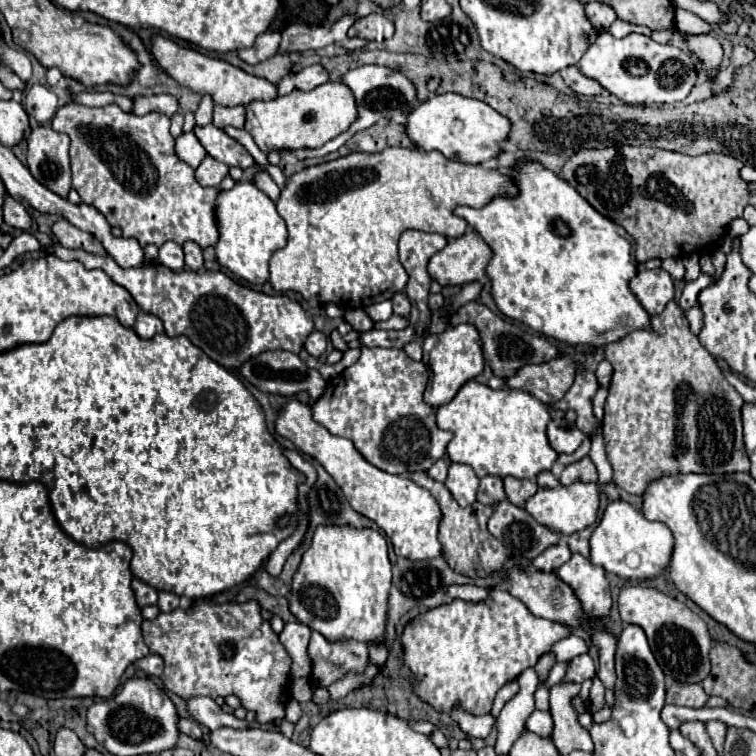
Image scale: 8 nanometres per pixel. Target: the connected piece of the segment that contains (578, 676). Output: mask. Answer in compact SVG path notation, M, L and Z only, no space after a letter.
M578 655L576 659L572 659L568 663L568 671L566 671L564 681L582 683L584 679L592 679L594 675L596 675L596 669L594 669L594 663L592 663L590 655Z

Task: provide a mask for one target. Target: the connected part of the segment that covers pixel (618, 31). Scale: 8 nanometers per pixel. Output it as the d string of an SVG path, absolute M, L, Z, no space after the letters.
M616 19L616 21L610 25L608 31L610 31L616 39L622 39L622 37L626 37L626 35L630 35L630 33L652 35L652 31L650 31L648 27L642 27L642 25L630 25L630 23L624 23L624 21L620 21L620 19Z

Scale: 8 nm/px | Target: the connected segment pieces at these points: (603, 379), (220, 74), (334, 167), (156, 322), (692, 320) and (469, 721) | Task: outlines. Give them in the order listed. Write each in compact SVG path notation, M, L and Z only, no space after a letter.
M604 359L604 361L600 361L598 367L596 367L598 385L600 385L600 387L608 387L608 385L610 385L610 377L612 377L612 367L610 367L610 363Z
M162 35L154 37L154 41L152 41L152 55L158 61L158 65L174 81L178 81L182 87L188 87L188 89L192 89L196 93L212 95L214 103L218 103L218 105L236 107L236 105L248 105L248 103L252 103L256 99L270 101L270 99L278 97L278 91L276 91L274 83L270 83L266 79L260 79L260 77L254 77L254 75L248 75L242 69L232 67L230 63L226 63L222 59L214 59L214 57L208 57L208 55L202 55L196 49L188 49L188 47L184 49L184 47L176 45L174 41L162 37Z
M388 147L374 155L350 153L336 161L302 169L288 179L288 185L276 203L276 209L288 227L288 245L276 251L270 259L270 285L278 293L300 293L310 307L336 303L342 309L358 309L392 299L394 293L400 293L408 283L408 275L398 261L398 239L406 229L434 231L448 239L460 237L468 223L454 213L458 205L480 209L494 197L516 195L518 187L508 173L454 161L438 151L428 153L422 149Z
M138 313L136 317L136 325L134 325L134 331L138 333L140 339L150 339L154 337L156 333L162 333L162 321L156 317L156 315L150 315L150 313Z
M696 303L692 309L688 309L686 317L688 317L688 323L690 323L690 331L694 335L698 335L700 329L702 329L702 311L700 311L700 305Z
M454 705L448 715L452 717L452 721L458 723L462 733L466 733L470 737L476 737L476 739L486 739L490 729L496 725L496 717L492 717L490 713L472 715L472 713L464 711L460 705Z

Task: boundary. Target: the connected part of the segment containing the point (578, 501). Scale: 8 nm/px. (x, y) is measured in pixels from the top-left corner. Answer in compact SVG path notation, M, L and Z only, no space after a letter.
M574 481L572 485L558 485L554 489L538 489L538 493L534 497L530 497L526 501L526 511L542 525L564 533L564 535L572 535L576 531L582 531L586 527L590 527L596 517L598 517L598 507L600 507L600 489L596 483L582 483L582 481Z

